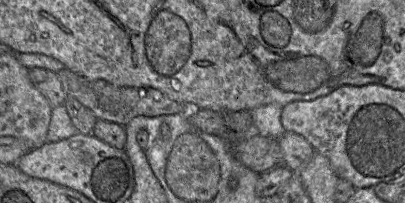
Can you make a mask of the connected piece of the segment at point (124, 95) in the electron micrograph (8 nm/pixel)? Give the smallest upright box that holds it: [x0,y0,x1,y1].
[57,68,189,126]

